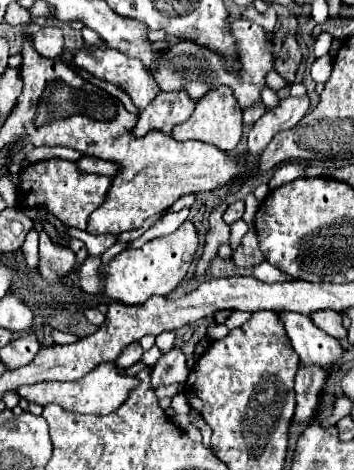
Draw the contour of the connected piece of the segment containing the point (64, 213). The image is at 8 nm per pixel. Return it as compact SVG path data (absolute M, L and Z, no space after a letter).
M47 159L47 161L31 163L29 167L25 167L19 173L17 207L21 207L21 209L45 207L51 215L55 215L67 227L85 229L89 215L101 205L109 187L111 187L111 177L79 173L79 169L75 169L73 161Z

